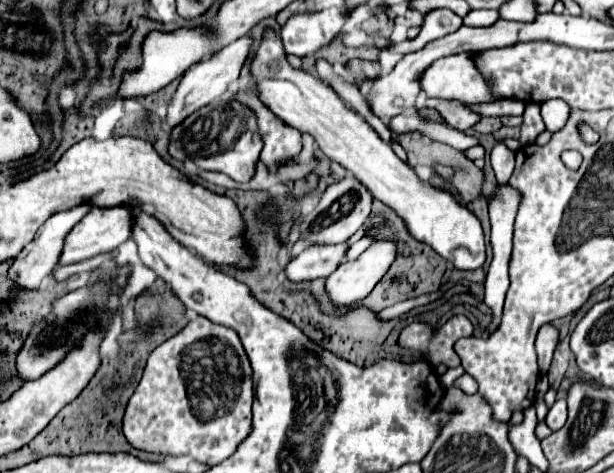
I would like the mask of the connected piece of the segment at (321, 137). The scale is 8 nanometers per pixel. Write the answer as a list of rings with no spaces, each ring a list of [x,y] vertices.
[[[272,29],[264,31],[264,39],[250,63],[250,75],[258,99],[278,119],[302,133],[310,133],[322,153],[346,167],[348,173],[360,179],[378,201],[392,207],[418,241],[428,243],[438,255],[458,269],[474,271],[484,267],[486,237],[480,219],[468,207],[460,205],[450,193],[444,193],[444,189],[424,185],[416,171],[400,161],[392,147],[378,137],[364,117],[346,107],[330,85],[302,69],[294,69],[286,61],[280,35]]]

